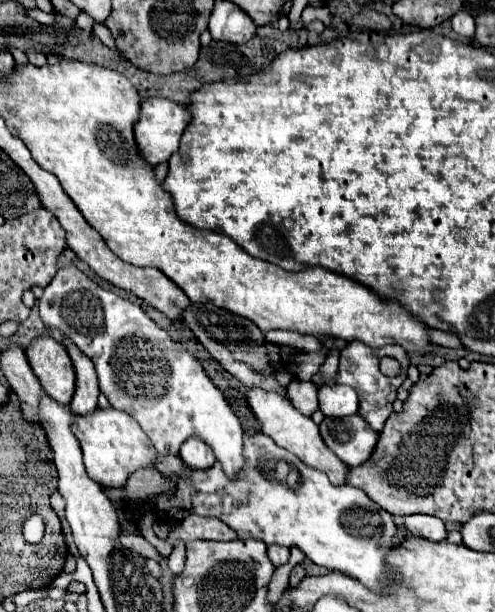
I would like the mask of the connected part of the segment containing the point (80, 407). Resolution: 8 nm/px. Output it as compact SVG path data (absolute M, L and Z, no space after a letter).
M66 339L64 345L66 345L70 359L76 367L76 393L74 393L74 399L70 403L70 411L74 415L84 417L84 415L94 413L98 407L100 389L98 389L96 371L94 371L92 361L86 355L82 355L82 351L78 351L74 347L74 343L70 343L70 339Z

